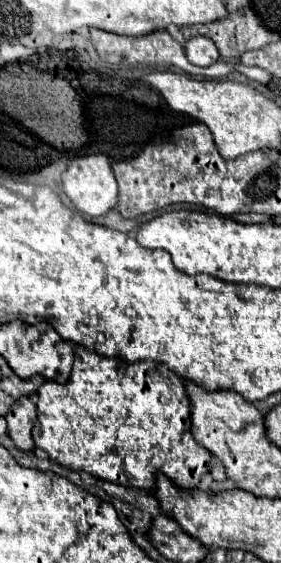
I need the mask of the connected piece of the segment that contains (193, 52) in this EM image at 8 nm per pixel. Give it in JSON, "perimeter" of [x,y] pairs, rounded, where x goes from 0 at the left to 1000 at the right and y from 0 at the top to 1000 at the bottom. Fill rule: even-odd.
{"perimeter":[[[680,66],[673,73],[658,73],[658,98],[687,115],[708,119],[737,119],[758,115],[779,105],[779,91],[758,80],[758,73],[744,73],[737,66]]]}

